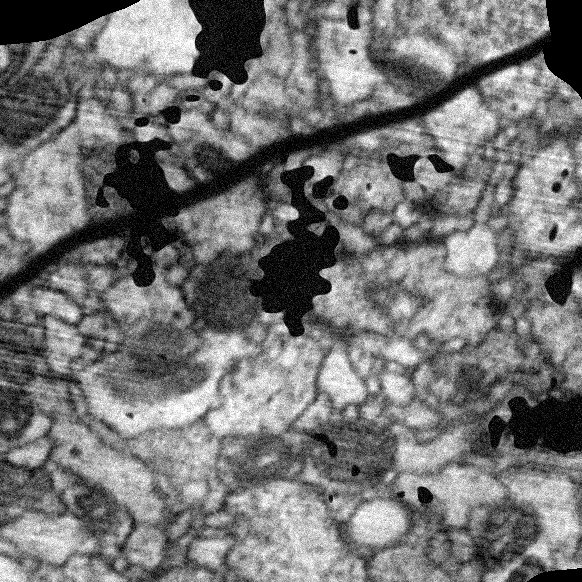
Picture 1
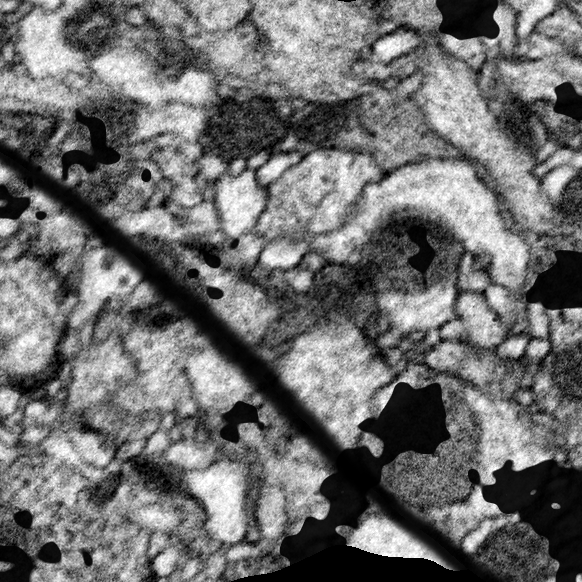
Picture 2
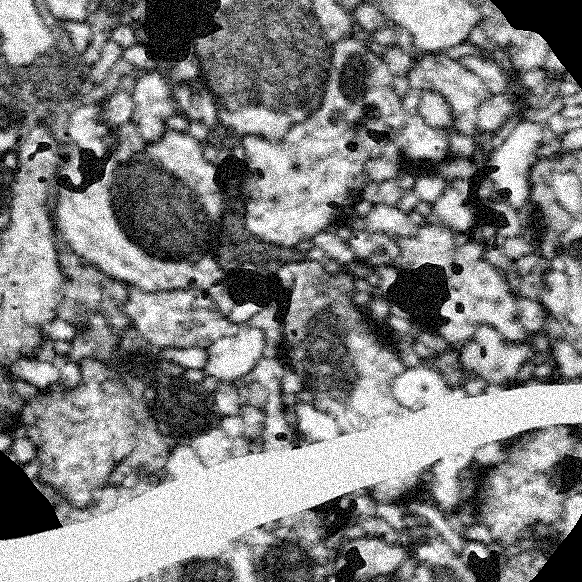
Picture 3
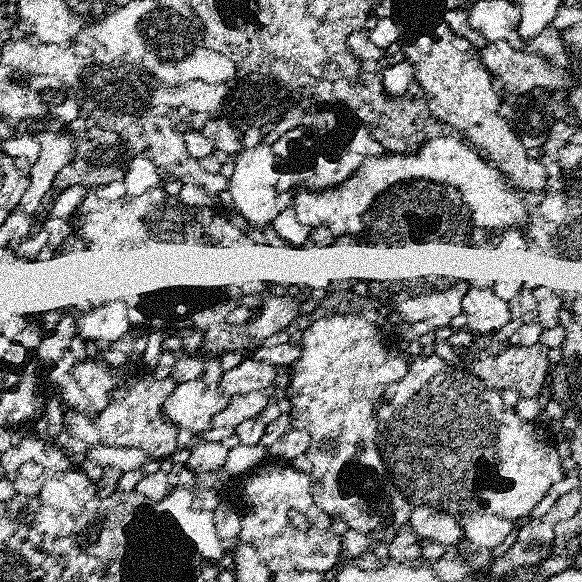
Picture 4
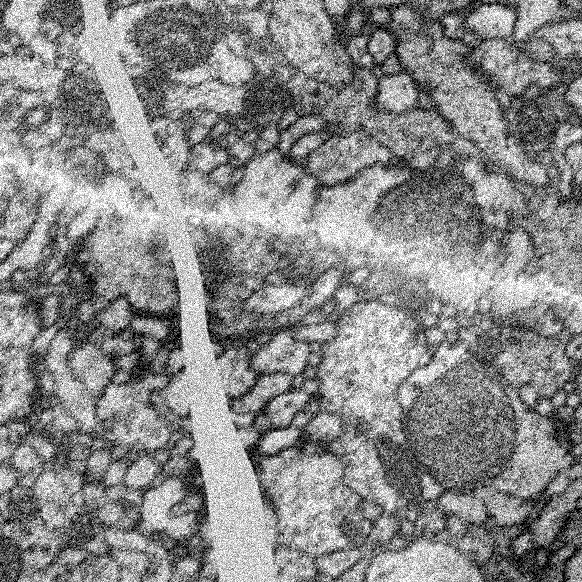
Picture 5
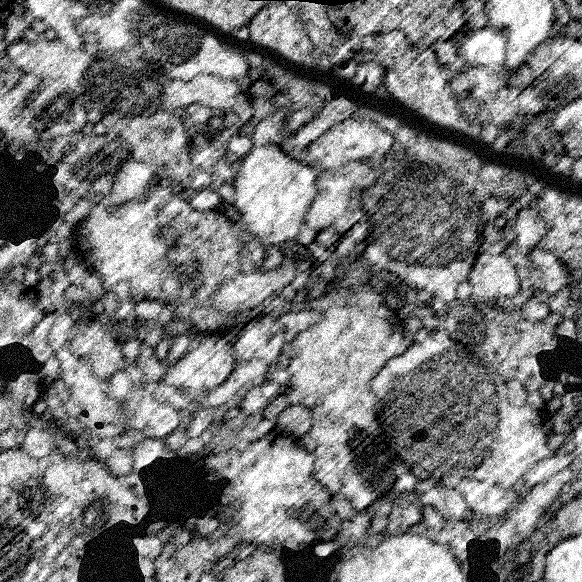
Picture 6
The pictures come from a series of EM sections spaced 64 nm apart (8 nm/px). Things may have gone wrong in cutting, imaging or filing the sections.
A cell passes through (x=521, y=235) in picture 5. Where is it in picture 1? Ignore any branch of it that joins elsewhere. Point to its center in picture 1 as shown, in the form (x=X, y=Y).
(x=42, y=300)

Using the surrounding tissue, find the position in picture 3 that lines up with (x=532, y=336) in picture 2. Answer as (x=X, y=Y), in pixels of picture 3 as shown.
(x=122, y=49)

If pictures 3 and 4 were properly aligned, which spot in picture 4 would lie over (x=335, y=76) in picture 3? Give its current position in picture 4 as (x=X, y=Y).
(x=386, y=480)

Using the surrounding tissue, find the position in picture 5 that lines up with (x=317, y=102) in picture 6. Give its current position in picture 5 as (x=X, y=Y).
(x=316, y=114)

